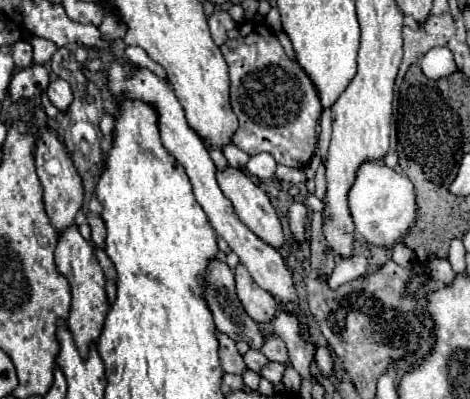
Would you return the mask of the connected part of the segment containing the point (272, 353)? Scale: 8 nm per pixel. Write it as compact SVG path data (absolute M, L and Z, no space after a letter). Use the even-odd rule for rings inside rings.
M266 338L264 346L260 348L260 352L270 360L270 362L280 362L280 364L290 364L290 358L288 358L288 350L286 350L286 344L280 340L280 338Z

